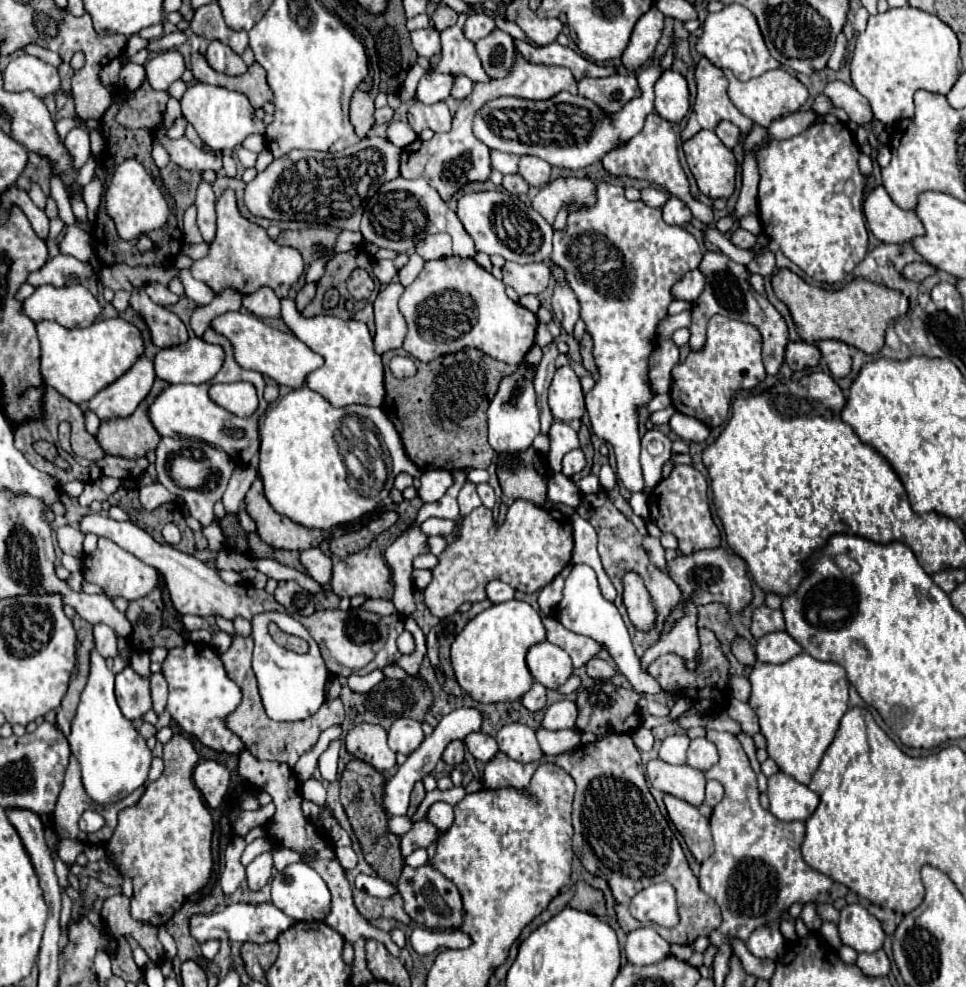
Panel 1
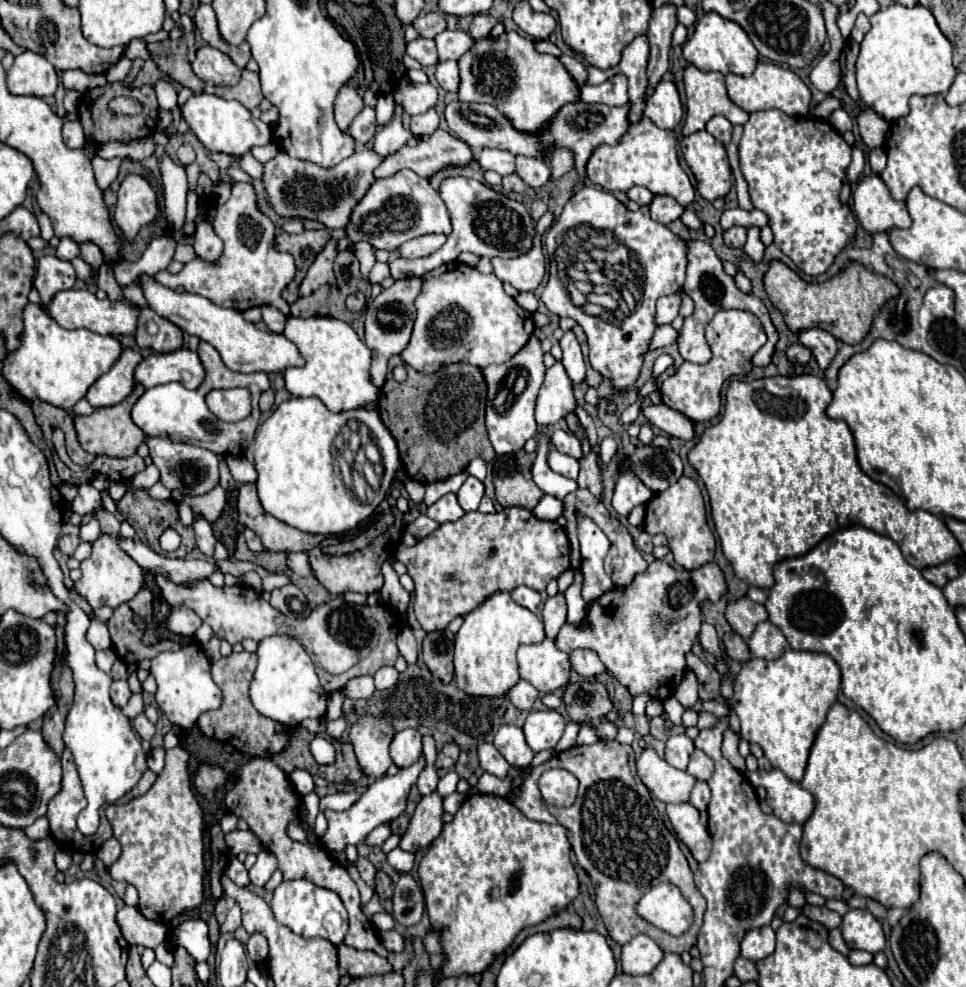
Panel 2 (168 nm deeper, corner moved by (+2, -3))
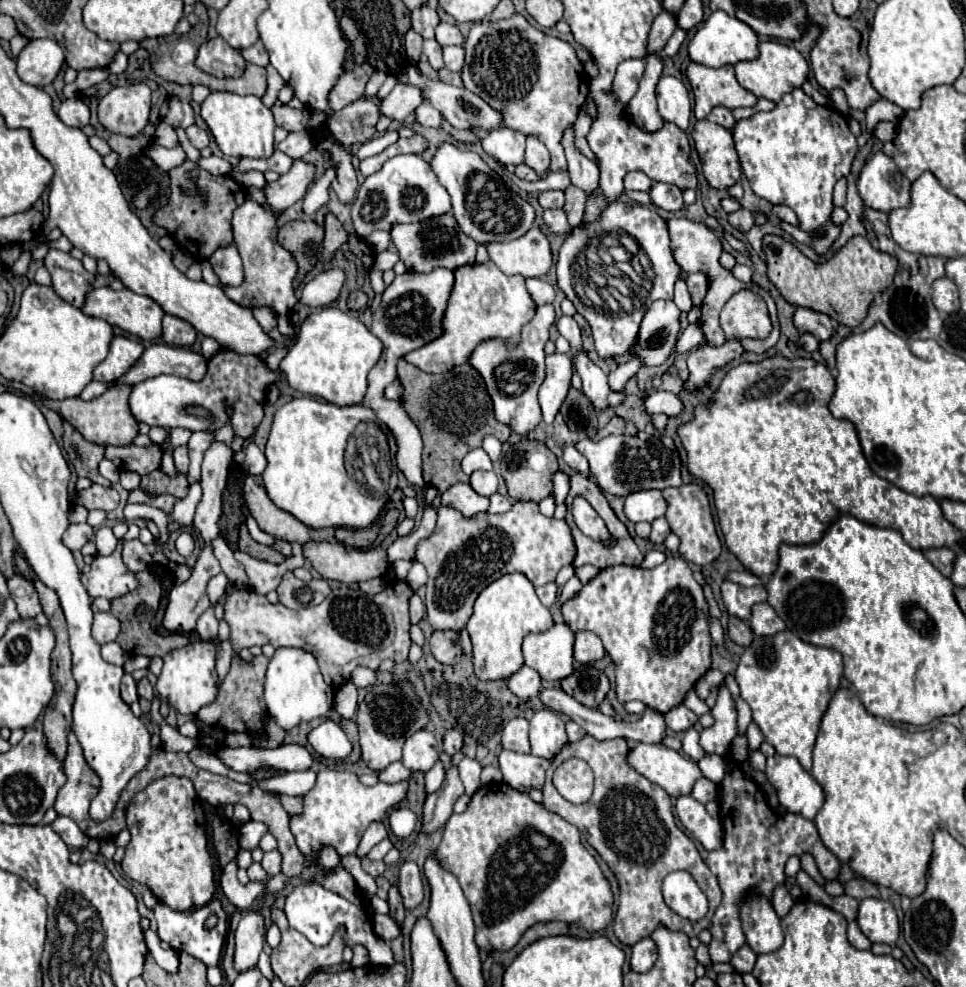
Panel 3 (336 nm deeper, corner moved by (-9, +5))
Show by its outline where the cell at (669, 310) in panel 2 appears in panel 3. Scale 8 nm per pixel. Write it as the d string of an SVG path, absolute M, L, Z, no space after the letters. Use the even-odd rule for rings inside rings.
M673 300L653 302L641 320L639 340L629 354L641 358L643 366L665 364L679 338L679 314L681 312Z

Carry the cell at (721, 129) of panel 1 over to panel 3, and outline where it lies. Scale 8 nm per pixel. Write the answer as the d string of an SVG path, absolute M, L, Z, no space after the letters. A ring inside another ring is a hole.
M715 106L715 108L709 112L707 120L715 122L715 124L721 124L721 126L727 128L727 130L731 130L733 124L735 124L735 118L733 118L731 110L729 110L729 108L723 108L723 106Z

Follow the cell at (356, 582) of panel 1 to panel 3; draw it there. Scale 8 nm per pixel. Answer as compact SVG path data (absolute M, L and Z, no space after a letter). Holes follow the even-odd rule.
M393 530L381 544L373 546L373 548L367 548L367 550L357 550L357 548L349 548L345 544L339 544L339 542L307 542L303 544L303 556L305 560L311 562L311 566L325 578L325 580L337 580L337 582L345 582L345 584L351 584L351 582L363 582L363 580L371 580L371 578L377 578L377 576L383 576L387 574L387 546L397 538L397 532Z

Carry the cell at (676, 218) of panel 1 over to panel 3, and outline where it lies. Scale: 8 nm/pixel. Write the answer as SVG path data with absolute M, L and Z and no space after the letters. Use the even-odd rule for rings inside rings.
M655 182L649 190L651 202L657 208L663 208L667 212L677 212L683 208L683 198L681 198L681 190L677 186L671 184L663 184L663 182Z

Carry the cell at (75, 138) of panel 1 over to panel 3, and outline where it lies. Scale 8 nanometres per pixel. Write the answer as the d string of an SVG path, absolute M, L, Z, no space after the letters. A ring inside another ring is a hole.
M77 98L63 100L61 108L57 110L57 116L61 118L63 124L73 128L83 128L85 124L89 124L89 108Z

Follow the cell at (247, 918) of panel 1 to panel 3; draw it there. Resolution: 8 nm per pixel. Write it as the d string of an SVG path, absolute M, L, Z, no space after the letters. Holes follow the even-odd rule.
M211 900L203 908L195 908L191 912L177 912L177 910L171 910L169 906L165 906L163 902L157 902L153 912L155 912L155 920L157 920L159 938L163 942L167 942L173 950L187 952L187 954L195 956L197 960L201 960L205 966L217 966L219 964L219 958L223 952L223 944L221 944L221 902L219 900ZM211 912L215 912L219 916L219 922L213 930L205 930L203 924Z

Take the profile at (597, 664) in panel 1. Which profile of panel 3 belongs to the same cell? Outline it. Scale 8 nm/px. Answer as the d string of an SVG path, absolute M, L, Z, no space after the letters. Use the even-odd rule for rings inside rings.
M577 632L575 634L575 646L573 646L573 656L577 662L581 664L589 664L595 660L601 660L605 656L605 648L603 642L599 640L597 634L593 632Z

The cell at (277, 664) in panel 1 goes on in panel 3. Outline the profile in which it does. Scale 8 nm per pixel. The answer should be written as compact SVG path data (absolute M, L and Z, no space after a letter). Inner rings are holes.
M279 648L269 662L267 680L265 680L265 704L267 714L281 726L285 732L299 726L301 722L309 722L327 714L333 706L335 690L333 686L323 682L319 666L309 652L295 648Z

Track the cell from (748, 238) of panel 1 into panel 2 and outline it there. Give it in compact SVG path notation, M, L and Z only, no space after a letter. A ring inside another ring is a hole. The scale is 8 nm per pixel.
M734 226L734 228L730 228L730 230L724 232L724 244L730 246L730 248L742 248L746 236L748 236L748 230L746 228Z

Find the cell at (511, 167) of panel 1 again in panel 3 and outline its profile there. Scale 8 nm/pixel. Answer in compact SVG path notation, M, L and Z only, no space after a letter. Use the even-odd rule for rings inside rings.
M507 126L495 128L481 140L483 150L501 164L521 164L525 154L525 134Z

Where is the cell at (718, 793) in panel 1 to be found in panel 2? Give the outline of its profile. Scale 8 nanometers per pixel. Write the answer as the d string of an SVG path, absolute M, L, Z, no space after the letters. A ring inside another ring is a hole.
M696 782L694 790L690 794L690 804L696 806L702 812L702 810L706 810L708 802L710 802L710 788L708 788L708 784L706 782Z

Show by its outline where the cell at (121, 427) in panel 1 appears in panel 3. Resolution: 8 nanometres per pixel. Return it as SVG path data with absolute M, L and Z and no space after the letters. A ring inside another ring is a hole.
M115 384L105 394L97 396L95 400L89 400L89 402L79 400L79 398L67 398L67 400L45 398L43 404L49 406L51 410L55 410L75 430L79 430L85 440L89 440L93 444L103 444L103 446L107 446L107 444L127 446L137 436L137 420L133 418L131 410L129 410L129 404L127 404L129 392L131 392L129 384Z

